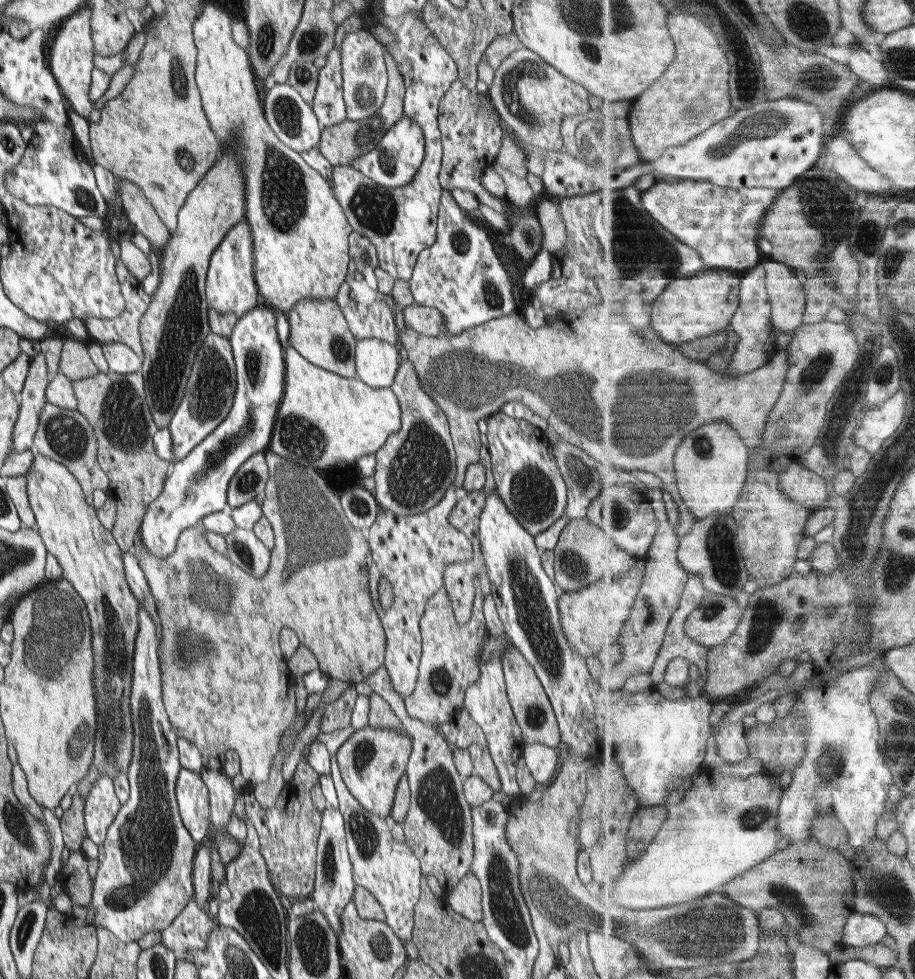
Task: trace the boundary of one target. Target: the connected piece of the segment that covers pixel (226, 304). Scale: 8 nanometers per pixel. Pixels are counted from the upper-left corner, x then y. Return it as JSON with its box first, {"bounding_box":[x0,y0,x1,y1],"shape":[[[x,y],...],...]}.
{"bounding_box":[205,221,260,318],"shape":[[[248,221],[235,224],[215,248],[209,260],[207,279],[205,280],[205,295],[208,308],[213,308],[224,314],[233,312],[238,318],[260,304],[259,288],[254,276],[255,256],[253,236]]]}

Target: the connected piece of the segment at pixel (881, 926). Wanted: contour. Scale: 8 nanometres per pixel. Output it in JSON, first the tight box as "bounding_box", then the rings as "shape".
{"bounding_box":[845,911,890,946],"shape":[[[858,911],[848,923],[845,942],[852,946],[872,946],[883,943],[890,935],[889,926],[883,918]]]}

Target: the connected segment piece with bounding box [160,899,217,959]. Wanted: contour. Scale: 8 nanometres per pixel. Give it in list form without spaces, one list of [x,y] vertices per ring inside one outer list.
[[[191,899],[176,920],[168,928],[160,930],[163,938],[160,945],[172,950],[177,959],[180,959],[186,951],[206,949],[209,934],[216,925],[216,919]]]

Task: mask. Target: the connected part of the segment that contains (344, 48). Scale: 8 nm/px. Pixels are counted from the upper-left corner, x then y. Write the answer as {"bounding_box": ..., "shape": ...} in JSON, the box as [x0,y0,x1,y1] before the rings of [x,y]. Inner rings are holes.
{"bounding_box":[341,28,389,120],"shape":[[[364,28],[344,36],[341,46],[341,75],[348,120],[368,119],[383,105],[389,79],[385,51],[384,46]]]}

